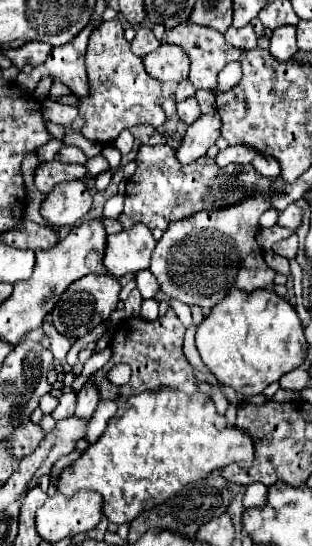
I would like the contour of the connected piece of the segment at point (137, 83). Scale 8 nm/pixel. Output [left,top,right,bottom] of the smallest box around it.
[79,19,167,143]

